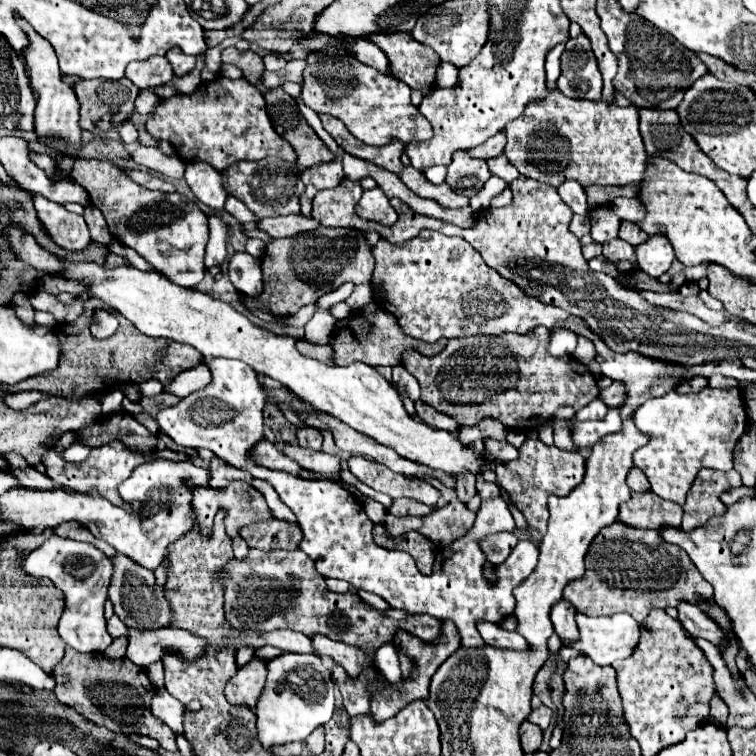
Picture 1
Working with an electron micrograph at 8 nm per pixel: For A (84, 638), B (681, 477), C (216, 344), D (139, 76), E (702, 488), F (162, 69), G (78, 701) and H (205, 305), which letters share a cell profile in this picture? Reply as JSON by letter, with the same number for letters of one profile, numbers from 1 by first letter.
{"A":1,"B":2,"C":3,"D":4,"E":5,"F":4,"G":6,"H":3}

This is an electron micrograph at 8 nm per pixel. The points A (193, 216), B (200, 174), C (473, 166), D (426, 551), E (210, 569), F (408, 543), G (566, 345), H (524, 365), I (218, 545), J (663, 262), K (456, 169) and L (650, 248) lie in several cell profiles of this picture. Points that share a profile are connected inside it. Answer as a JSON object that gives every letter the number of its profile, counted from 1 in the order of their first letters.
{"A":1,"B":2,"C":3,"D":4,"E":5,"F":4,"G":6,"H":7,"I":5,"J":8,"K":3,"L":8}

